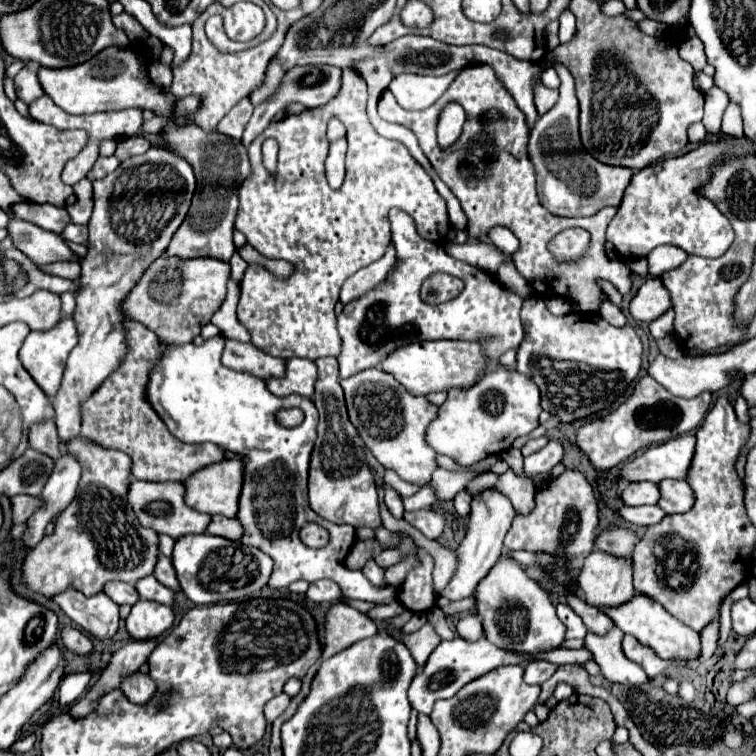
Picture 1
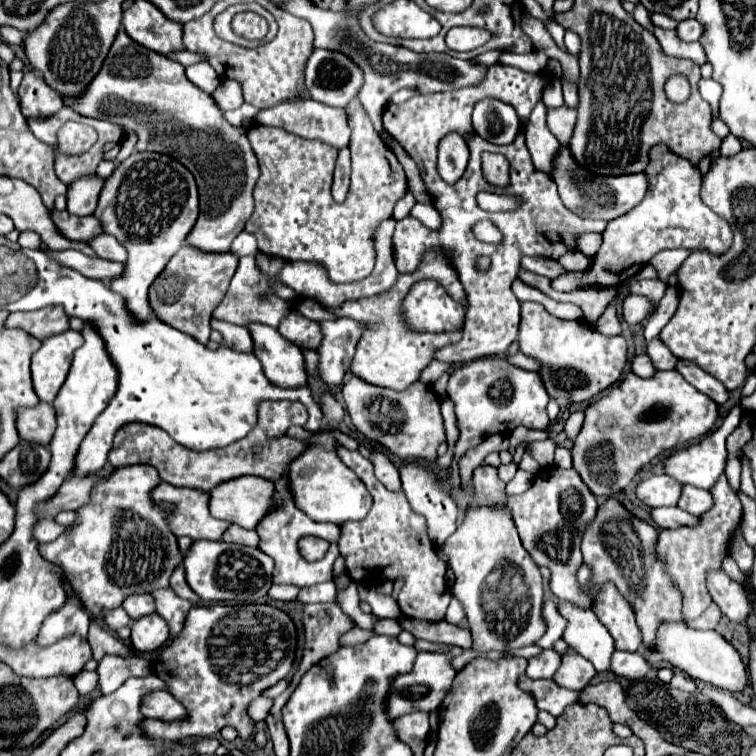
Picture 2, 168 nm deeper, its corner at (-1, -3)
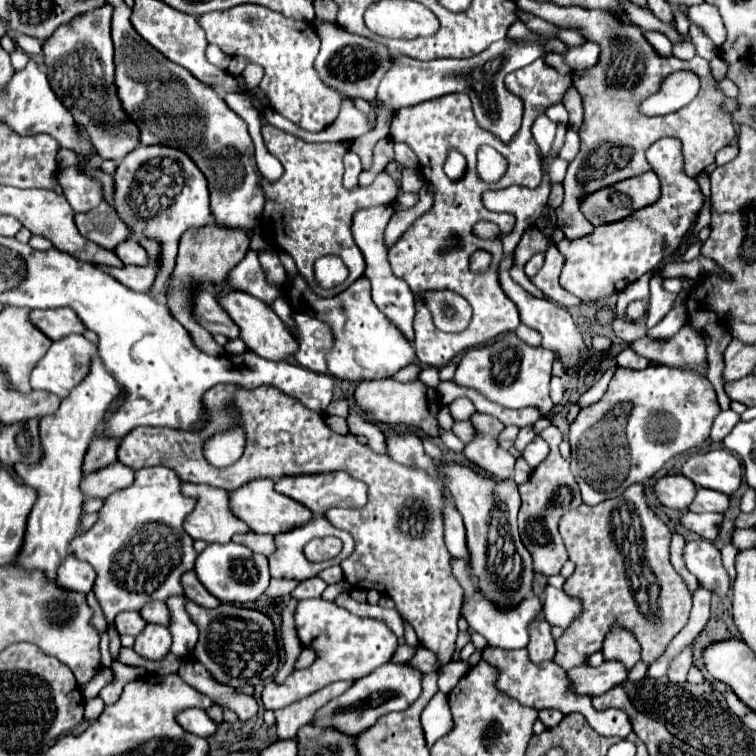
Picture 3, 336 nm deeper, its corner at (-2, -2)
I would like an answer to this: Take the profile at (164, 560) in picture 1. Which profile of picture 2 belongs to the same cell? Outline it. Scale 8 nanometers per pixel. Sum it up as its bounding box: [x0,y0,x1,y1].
[171,567,199,603]

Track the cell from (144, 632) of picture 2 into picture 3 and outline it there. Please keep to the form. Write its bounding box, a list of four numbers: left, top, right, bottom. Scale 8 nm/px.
[134,624,170,660]

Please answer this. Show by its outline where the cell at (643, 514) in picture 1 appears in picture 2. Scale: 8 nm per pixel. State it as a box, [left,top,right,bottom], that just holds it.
[651,507,699,529]

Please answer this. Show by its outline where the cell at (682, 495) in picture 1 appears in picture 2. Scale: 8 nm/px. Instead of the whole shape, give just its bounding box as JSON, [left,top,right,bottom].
[679,487,713,515]

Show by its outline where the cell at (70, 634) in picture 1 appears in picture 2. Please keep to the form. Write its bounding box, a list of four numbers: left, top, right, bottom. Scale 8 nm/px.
[87,623,133,661]

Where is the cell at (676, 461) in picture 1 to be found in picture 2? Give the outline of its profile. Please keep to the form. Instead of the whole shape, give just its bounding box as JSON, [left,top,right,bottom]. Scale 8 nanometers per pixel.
[665,405,743,489]

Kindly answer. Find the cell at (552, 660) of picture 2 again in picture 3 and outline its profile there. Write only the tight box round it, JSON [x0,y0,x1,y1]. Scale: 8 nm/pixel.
[526,620,556,664]

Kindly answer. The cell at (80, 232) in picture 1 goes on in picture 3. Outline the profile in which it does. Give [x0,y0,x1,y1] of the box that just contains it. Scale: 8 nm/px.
[114,238,148,266]

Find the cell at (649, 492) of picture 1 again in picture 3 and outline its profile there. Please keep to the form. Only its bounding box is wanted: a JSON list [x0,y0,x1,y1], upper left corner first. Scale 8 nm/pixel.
[654,474,696,510]

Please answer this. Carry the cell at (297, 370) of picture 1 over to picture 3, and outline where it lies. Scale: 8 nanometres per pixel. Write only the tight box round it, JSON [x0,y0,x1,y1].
[220,292,298,362]

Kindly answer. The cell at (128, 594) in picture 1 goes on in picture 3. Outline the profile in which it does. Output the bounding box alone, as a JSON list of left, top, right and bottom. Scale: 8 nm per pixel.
[140,602,168,626]

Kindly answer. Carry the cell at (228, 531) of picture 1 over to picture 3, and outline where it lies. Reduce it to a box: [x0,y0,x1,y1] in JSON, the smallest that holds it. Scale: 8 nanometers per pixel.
[232,532,274,556]

